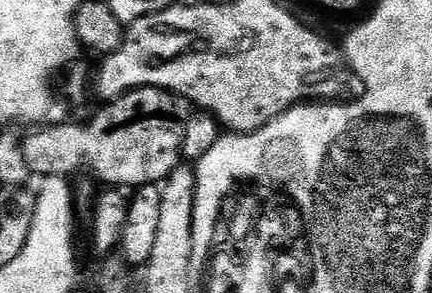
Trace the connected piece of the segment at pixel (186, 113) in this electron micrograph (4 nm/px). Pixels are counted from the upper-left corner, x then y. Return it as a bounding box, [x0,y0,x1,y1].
[23,87,192,189]

